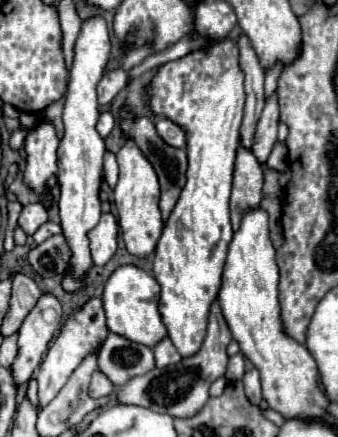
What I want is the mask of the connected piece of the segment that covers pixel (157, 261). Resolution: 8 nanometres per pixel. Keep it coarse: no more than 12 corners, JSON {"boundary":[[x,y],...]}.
{"boundary":[[238,43],[160,65],[148,109],[186,131],[156,245],[160,315],[204,341],[232,241],[246,101]]}

